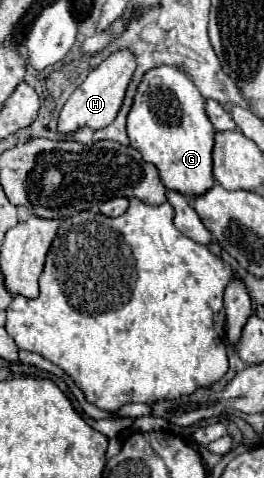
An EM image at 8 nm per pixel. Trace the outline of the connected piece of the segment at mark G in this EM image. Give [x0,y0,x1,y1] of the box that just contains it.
[127,67,215,197]

